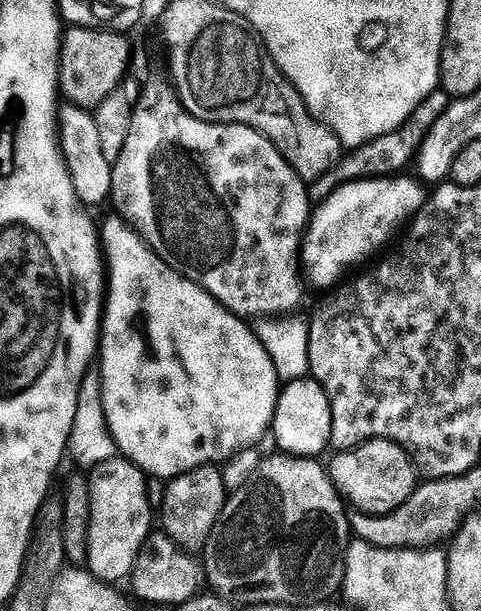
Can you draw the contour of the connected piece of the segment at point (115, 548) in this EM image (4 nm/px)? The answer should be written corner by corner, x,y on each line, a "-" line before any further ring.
115,456
91,467
87,475
88,484
88,560
87,569
100,582
108,578
116,578
116,575
124,574
128,570
128,564
132,561
135,547
139,545
140,538
149,539
152,534
152,518
154,522
154,506
148,503
148,482
143,470
129,462
123,456

